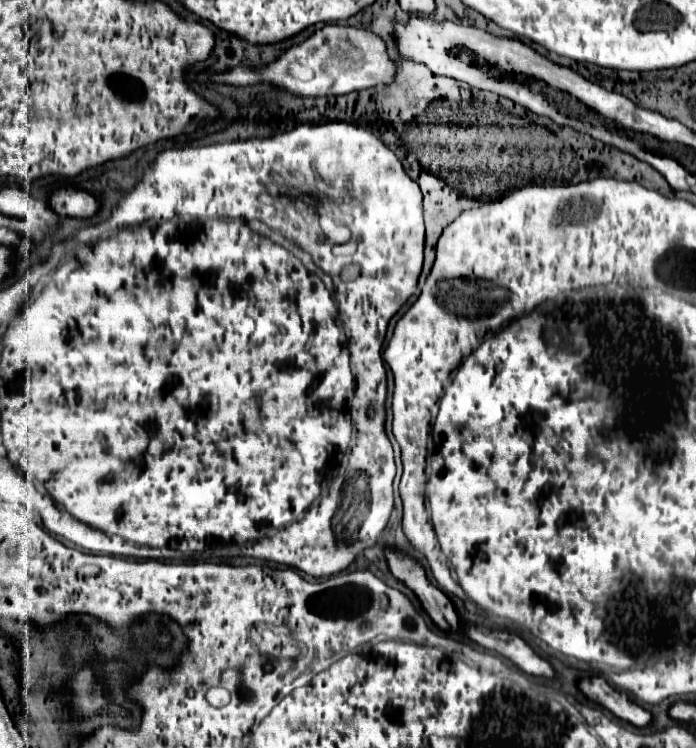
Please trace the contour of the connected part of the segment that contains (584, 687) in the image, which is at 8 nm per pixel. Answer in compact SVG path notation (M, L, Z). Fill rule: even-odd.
M590 678L580 682L580 690L600 706L608 708L616 718L630 722L638 728L646 728L652 724L652 714L646 712L642 706L630 700L624 690L612 688L604 678Z

